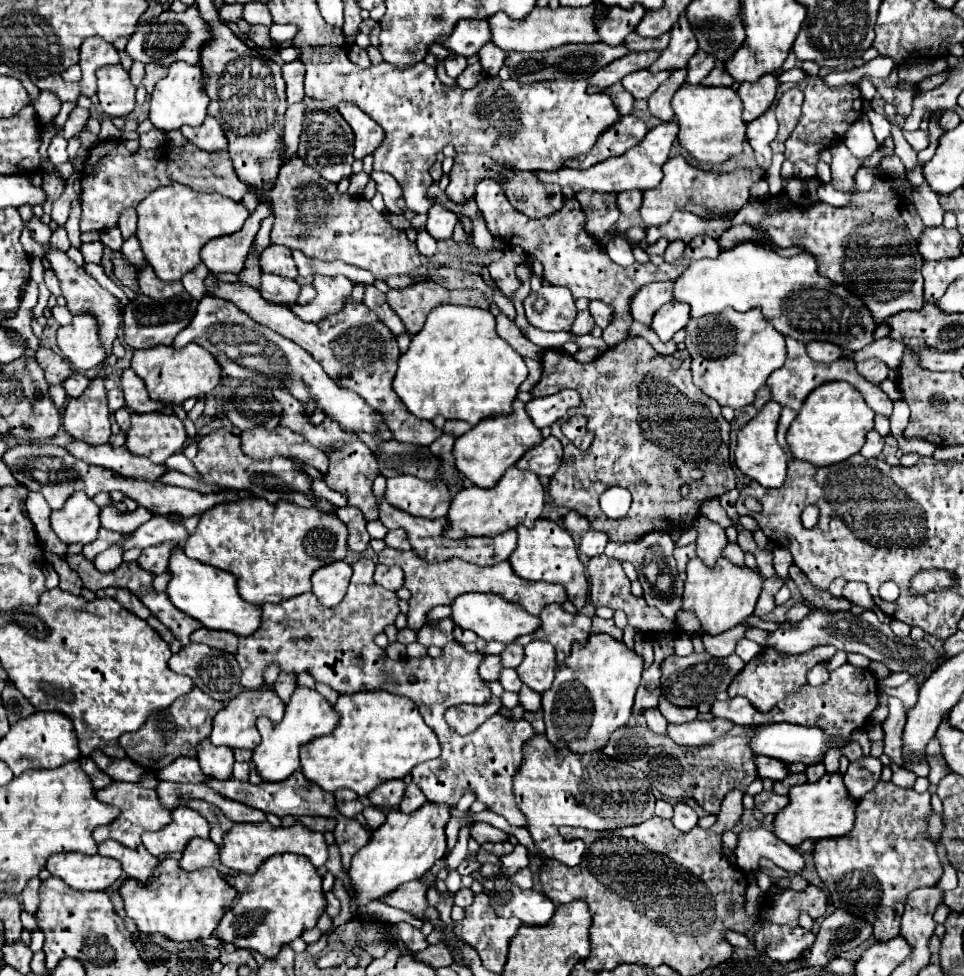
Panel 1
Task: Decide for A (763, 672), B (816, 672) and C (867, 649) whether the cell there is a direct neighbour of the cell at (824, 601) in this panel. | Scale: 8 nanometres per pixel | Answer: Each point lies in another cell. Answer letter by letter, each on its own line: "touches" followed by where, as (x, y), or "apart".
A: apart
B: apart
C: touches (829, 610)

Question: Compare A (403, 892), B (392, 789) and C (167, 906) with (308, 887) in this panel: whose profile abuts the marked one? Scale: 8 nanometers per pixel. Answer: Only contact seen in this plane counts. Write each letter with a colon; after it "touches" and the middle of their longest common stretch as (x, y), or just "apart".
A: apart
B: apart
C: touches (230, 905)

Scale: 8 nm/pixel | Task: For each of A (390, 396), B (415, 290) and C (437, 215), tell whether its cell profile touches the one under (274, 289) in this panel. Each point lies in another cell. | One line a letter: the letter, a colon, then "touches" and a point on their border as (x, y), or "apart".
A: touches (271, 302)
B: apart
C: apart

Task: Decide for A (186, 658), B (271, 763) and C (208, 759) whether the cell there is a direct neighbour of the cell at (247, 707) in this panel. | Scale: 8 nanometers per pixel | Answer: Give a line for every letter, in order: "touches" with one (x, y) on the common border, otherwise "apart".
A: touches (234, 697)
B: touches (270, 720)
C: touches (219, 745)

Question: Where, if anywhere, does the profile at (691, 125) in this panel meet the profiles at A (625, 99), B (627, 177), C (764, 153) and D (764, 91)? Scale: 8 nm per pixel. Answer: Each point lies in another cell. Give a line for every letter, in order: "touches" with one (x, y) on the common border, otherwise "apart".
A: apart
B: touches (678, 128)
C: touches (745, 132)
D: touches (742, 107)

